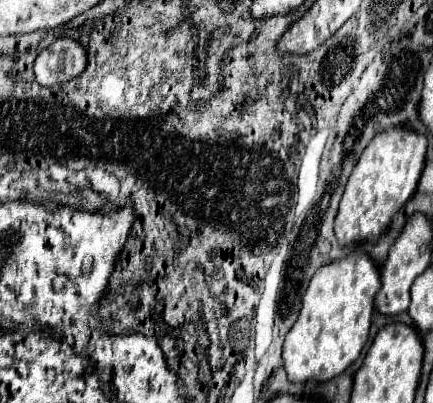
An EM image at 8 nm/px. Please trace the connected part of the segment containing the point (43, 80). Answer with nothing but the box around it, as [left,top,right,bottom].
[33,37,87,87]

